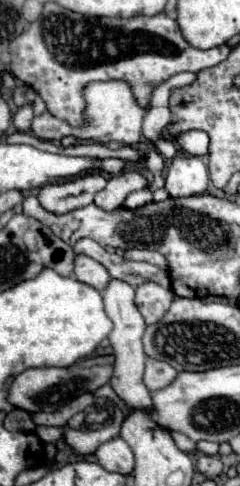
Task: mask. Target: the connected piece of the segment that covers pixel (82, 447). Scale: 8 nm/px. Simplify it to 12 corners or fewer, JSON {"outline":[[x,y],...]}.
{"outline":[[66,429],[68,445],[90,455],[100,443],[116,437],[120,429],[76,431]]}

